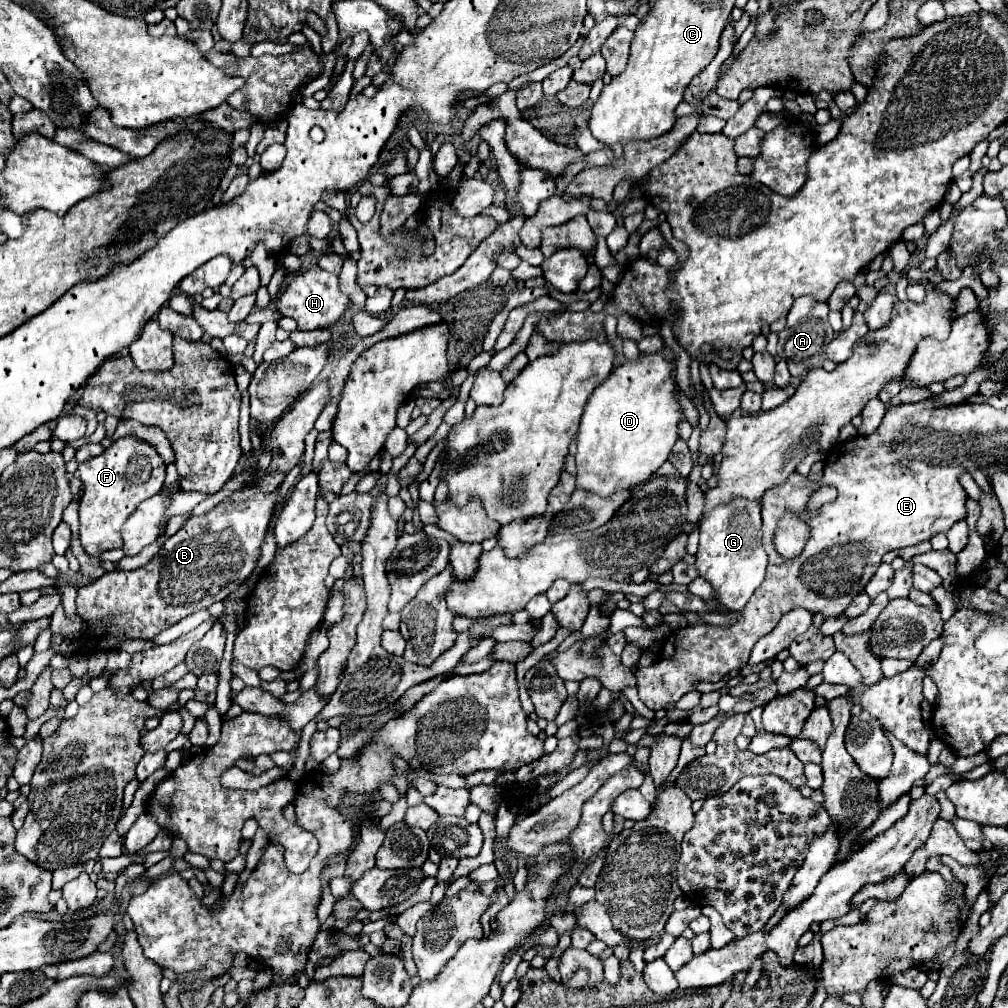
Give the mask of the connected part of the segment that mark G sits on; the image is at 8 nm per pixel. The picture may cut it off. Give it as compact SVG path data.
M732 498L728 504L718 504L700 520L700 546L696 554L696 568L702 578L714 586L716 598L728 610L742 610L754 590L762 584L768 556L762 548L762 520L760 502L748 498Z

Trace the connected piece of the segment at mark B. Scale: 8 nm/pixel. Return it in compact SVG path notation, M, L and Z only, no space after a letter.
M258 486L240 488L230 498L214 506L208 514L190 518L172 538L164 542L160 552L146 566L136 568L136 570L112 570L112 572L106 572L102 578L90 582L88 586L78 588L78 598L76 598L78 614L88 624L94 624L102 620L104 616L112 614L112 624L102 634L112 634L118 640L126 640L126 638L148 640L156 636L158 632L162 632L164 628L174 626L182 618L202 608L208 608L214 602L228 598L240 584L246 582L246 578L256 568L260 546L264 542L278 494L280 494L280 488L272 492L264 492Z

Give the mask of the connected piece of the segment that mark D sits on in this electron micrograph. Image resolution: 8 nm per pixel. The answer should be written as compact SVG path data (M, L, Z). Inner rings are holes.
M668 348L660 354L626 360L592 392L576 434L576 486L580 490L610 498L620 490L644 484L668 460L678 440L678 420L684 416L682 406L672 396L670 360Z

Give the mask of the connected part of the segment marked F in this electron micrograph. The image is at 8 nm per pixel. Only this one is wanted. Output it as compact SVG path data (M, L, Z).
M120 438L100 456L78 466L82 478L80 498L80 542L88 556L100 558L102 552L122 548L122 526L140 502L158 494L164 486L166 466L156 450L138 438Z

